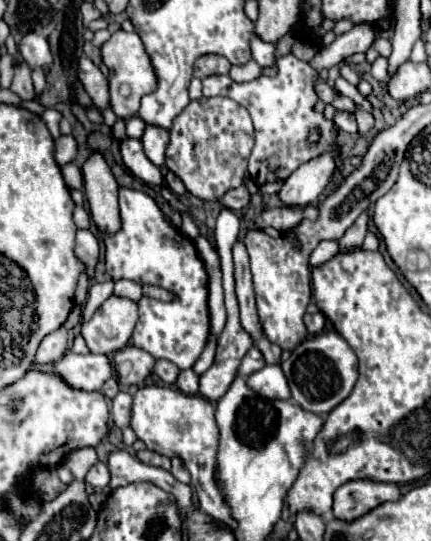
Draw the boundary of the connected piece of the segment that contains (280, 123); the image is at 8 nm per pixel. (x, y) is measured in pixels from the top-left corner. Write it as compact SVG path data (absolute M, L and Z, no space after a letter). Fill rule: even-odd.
M293 53L277 61L275 77L261 75L247 83L235 83L229 75L211 75L203 79L205 97L229 97L249 111L255 127L255 147L249 155L249 177L257 185L285 181L287 171L295 171L299 165L331 149L335 143L337 133L333 121L327 121L321 113L313 111L313 105L319 99L313 87L315 79L317 71L309 63L297 59ZM313 129L319 129L317 143L309 143L309 133Z

